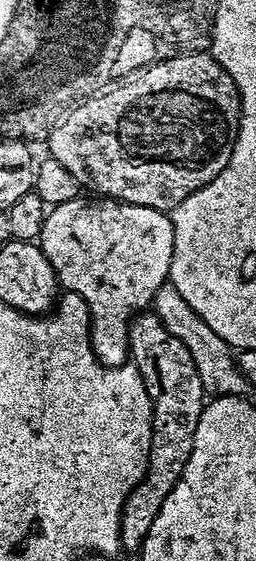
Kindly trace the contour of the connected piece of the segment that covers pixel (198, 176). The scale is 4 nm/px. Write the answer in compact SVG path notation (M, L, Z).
M200 52L198 54L179 54L176 58L166 58L164 62L154 62L153 65L146 67L134 76L104 89L95 94L94 97L84 99L82 103L72 107L70 111L53 128L52 132L45 141L45 146L51 150L50 157L55 158L79 182L80 187L87 186L99 196L114 198L121 202L128 202L134 206L148 206L154 210L164 212L174 211L176 206L180 206L193 192L202 190L205 184L215 181L217 175L223 173L225 164L229 164L229 156L233 152L233 144L239 135L239 89L237 84L233 84L233 76L221 68L221 64L210 53Z

